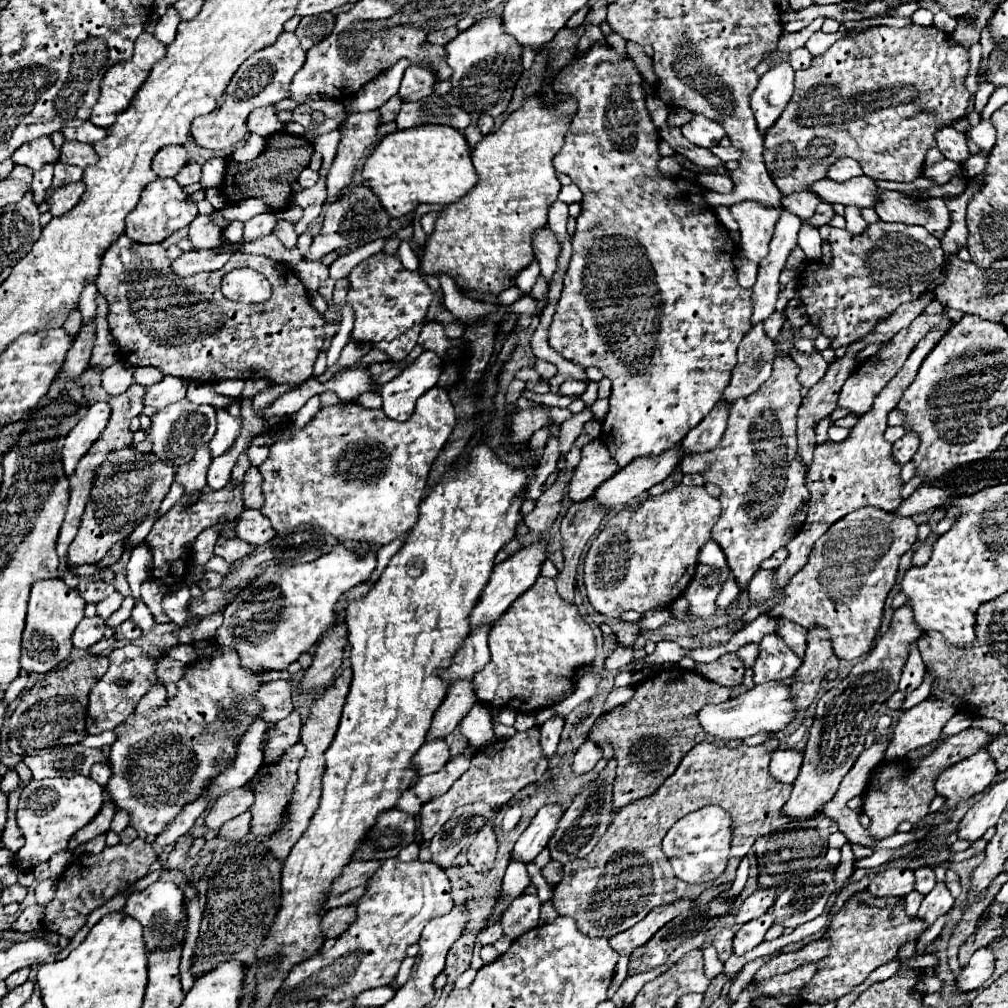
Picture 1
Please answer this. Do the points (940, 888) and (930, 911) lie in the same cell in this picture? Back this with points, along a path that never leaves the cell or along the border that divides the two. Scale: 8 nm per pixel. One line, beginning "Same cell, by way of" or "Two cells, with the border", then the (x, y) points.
Same cell, by way of (935, 909)

